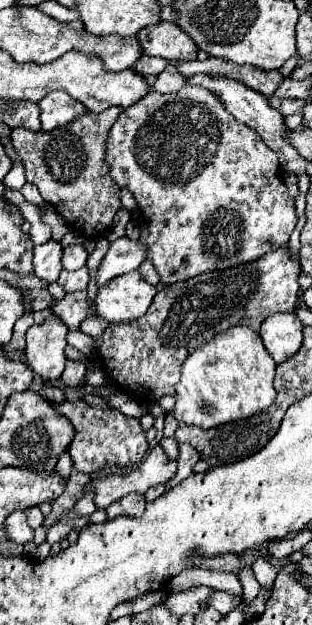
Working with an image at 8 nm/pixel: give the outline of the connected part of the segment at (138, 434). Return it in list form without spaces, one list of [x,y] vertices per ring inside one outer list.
[[[85,401],[77,403],[53,403],[57,413],[65,415],[75,429],[75,439],[69,445],[69,455],[77,471],[93,473],[105,465],[131,465],[147,455],[147,441],[145,431],[139,419],[123,415],[119,409],[113,407],[93,407]]]

